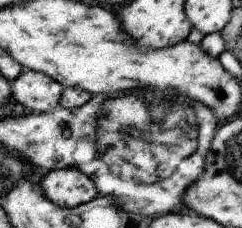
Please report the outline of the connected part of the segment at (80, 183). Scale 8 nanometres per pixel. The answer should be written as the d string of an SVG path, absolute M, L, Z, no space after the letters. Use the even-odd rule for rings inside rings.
M75 168L41 173L39 179L47 199L62 208L74 208L99 196L95 182Z

